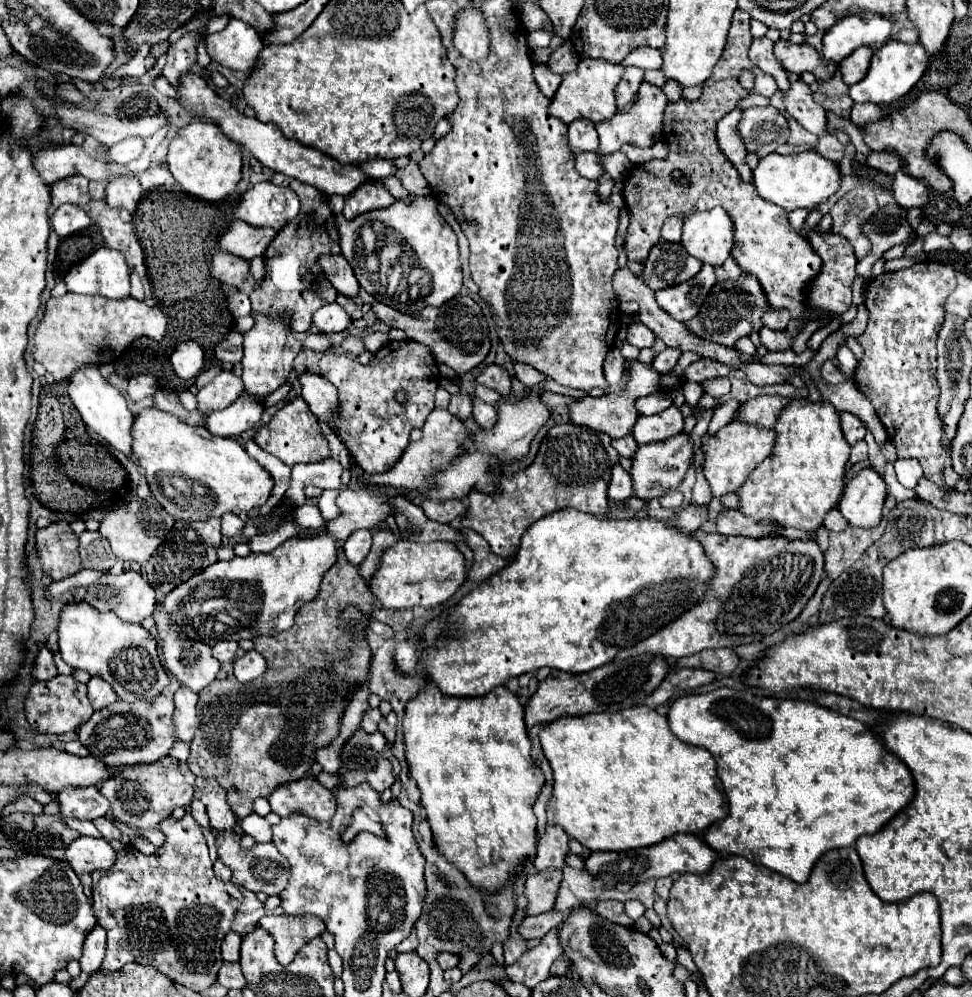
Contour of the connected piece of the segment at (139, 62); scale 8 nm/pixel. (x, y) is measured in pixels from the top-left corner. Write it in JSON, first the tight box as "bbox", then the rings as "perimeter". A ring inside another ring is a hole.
{"bbox":[113,44,150,78],"perimeter":[[[143,44],[136,55],[129,60],[125,65],[120,66],[113,74],[113,78],[117,78],[123,75],[129,75],[134,77],[141,77],[146,73],[144,67],[144,59],[148,56],[150,46]],[[117,73],[117,76],[116,76]]]}

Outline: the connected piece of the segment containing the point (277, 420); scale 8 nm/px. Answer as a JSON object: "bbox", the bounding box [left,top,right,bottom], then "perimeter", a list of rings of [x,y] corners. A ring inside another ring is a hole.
{"bbox":[254,396,330,465],"perimeter":[[[297,396],[285,404],[271,421],[260,427],[254,435],[254,441],[260,449],[276,455],[282,463],[286,465],[296,465],[296,463],[312,463],[312,461],[320,461],[330,457],[330,449],[328,449],[328,441],[320,431],[320,425],[316,417],[311,413],[309,416],[309,407],[301,396]]]}

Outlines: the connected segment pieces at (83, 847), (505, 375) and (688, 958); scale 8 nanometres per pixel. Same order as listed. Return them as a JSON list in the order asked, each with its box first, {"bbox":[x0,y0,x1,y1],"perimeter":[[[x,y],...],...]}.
[{"bbox":[66,837,116,875],"perimeter":[[[78,837],[66,851],[66,861],[78,875],[106,871],[110,865],[114,865],[114,859],[116,851],[100,837]]]},{"bbox":[476,363,512,397],"perimeter":[[[494,363],[494,365],[488,365],[488,367],[476,377],[476,383],[486,385],[486,387],[498,391],[502,397],[506,397],[508,393],[512,393],[512,377],[510,377],[510,373],[508,373],[504,367],[496,365],[496,363]]]},{"bbox":[677,947,702,979],"perimeter":[[[677,947],[677,962],[680,963],[680,965],[684,965],[688,971],[692,971],[696,977],[700,977],[702,979],[702,975],[700,975],[700,971],[698,971],[698,967],[696,967],[696,963],[692,961],[692,955],[684,949],[684,947]]]}]

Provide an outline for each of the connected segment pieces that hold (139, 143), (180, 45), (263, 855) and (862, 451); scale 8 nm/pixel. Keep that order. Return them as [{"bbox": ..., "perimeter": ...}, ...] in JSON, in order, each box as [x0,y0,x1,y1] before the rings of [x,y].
[{"bbox":[108,137,144,163],"perimeter":[[[130,137],[130,139],[124,139],[116,145],[112,145],[108,149],[108,155],[114,163],[128,163],[132,159],[136,159],[144,149],[144,139],[140,137]]]},{"bbox":[162,29,204,85],"perimeter":[[[204,29],[192,31],[182,35],[176,43],[172,43],[166,51],[166,65],[162,69],[162,75],[170,81],[170,85],[178,85],[178,79],[182,73],[188,73],[196,63],[196,47],[204,37]]]},{"bbox":[190,801,290,895],"perimeter":[[[192,801],[190,805],[190,813],[194,815],[196,823],[214,835],[216,841],[216,851],[218,851],[218,859],[232,869],[234,873],[234,881],[236,885],[248,889],[248,891],[262,891],[266,895],[280,895],[282,889],[288,885],[288,877],[290,877],[290,865],[286,863],[286,859],[278,853],[278,849],[272,843],[256,843],[252,849],[242,849],[240,847],[240,837],[236,835],[236,831],[218,831],[210,827],[210,819],[202,807],[200,801]]]},{"bbox":[850,441,868,463],"perimeter":[[[858,441],[856,445],[852,445],[850,463],[858,463],[858,461],[864,461],[866,457],[868,457],[868,445],[866,445],[866,441]]]}]

